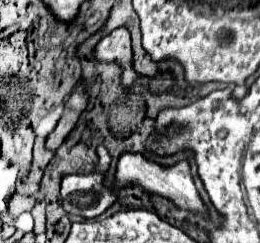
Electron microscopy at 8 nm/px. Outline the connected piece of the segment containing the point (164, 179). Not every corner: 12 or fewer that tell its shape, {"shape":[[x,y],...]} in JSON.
{"shape":[[123,152],[115,186],[137,184],[209,218],[189,160],[161,166]]}

